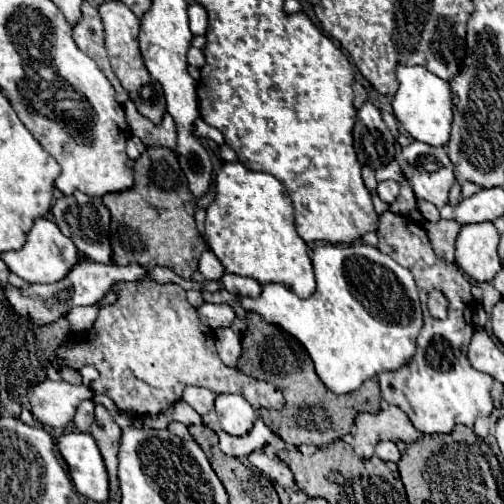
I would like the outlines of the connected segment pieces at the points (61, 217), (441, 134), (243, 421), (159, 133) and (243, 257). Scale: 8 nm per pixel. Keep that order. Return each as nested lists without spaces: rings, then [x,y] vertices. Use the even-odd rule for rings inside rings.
[[[81,191],[73,195],[61,195],[55,199],[51,207],[53,221],[61,229],[63,235],[73,239],[75,247],[97,263],[111,263],[111,247],[109,247],[109,209],[103,205],[101,197],[89,197]]]
[[[399,67],[397,69],[397,81],[399,89],[393,97],[393,113],[397,121],[403,125],[403,129],[417,141],[423,141],[427,145],[447,145],[449,131],[451,131],[451,91],[449,83],[441,77],[433,75],[425,67]]]
[[[217,395],[215,411],[219,425],[229,435],[247,435],[257,419],[255,409],[241,395]]]
[[[125,101],[123,109],[125,109],[125,117],[127,117],[131,133],[137,135],[147,147],[169,147],[169,149],[175,149],[177,133],[175,133],[173,117],[169,113],[163,115],[163,123],[157,127],[155,123],[145,119],[131,101]]]
[[[239,161],[225,163],[215,177],[215,185],[217,185],[217,195],[215,195],[215,201],[207,209],[205,227],[207,227],[209,247],[219,257],[219,261],[225,265],[225,271],[241,275],[241,277],[257,279],[261,285],[281,283],[287,289],[291,289],[295,295],[299,295],[301,299],[309,297],[315,291],[313,265],[311,265],[305,241],[295,231],[293,205],[291,205],[291,197],[285,191],[285,187],[273,175],[251,171]]]

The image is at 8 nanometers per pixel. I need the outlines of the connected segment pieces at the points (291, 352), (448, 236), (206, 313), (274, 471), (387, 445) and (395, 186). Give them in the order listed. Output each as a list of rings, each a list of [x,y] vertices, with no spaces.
[[[253,311],[247,313],[247,331],[243,335],[243,355],[239,359],[237,369],[245,375],[255,377],[255,379],[273,383],[283,391],[285,407],[283,407],[279,419],[273,421],[271,429],[285,443],[293,443],[297,447],[301,447],[301,445],[317,445],[317,447],[329,445],[351,431],[357,413],[361,413],[361,411],[377,413],[379,411],[381,395],[379,395],[377,379],[367,379],[351,395],[335,395],[319,381],[319,377],[313,369],[311,357],[307,353],[303,353],[303,359],[299,359],[297,353],[301,355],[301,349],[293,349],[289,345],[285,331],[281,331],[275,325],[265,323],[263,317]]]
[[[445,219],[437,223],[427,223],[427,235],[439,259],[447,263],[455,263],[455,239],[457,239],[459,229],[461,229],[459,223],[445,221]]]
[[[205,303],[197,309],[199,319],[211,327],[211,329],[221,329],[221,327],[231,327],[231,321],[235,319],[235,311],[221,303],[221,305],[213,305],[213,303]]]
[[[253,451],[247,459],[253,467],[257,467],[261,473],[265,473],[269,479],[277,481],[279,485],[293,485],[293,473],[283,461],[271,459],[263,451]]]
[[[381,441],[375,449],[375,453],[383,459],[383,461],[399,461],[401,453],[397,449],[397,445],[393,441]]]
[[[381,181],[375,191],[381,197],[381,201],[393,203],[397,199],[397,195],[399,195],[399,183],[397,181]]]

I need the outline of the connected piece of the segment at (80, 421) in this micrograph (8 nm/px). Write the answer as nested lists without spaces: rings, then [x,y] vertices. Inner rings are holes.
[[[87,399],[87,401],[81,401],[79,407],[77,407],[77,413],[73,417],[73,423],[79,431],[89,431],[91,423],[93,423],[93,401]]]

